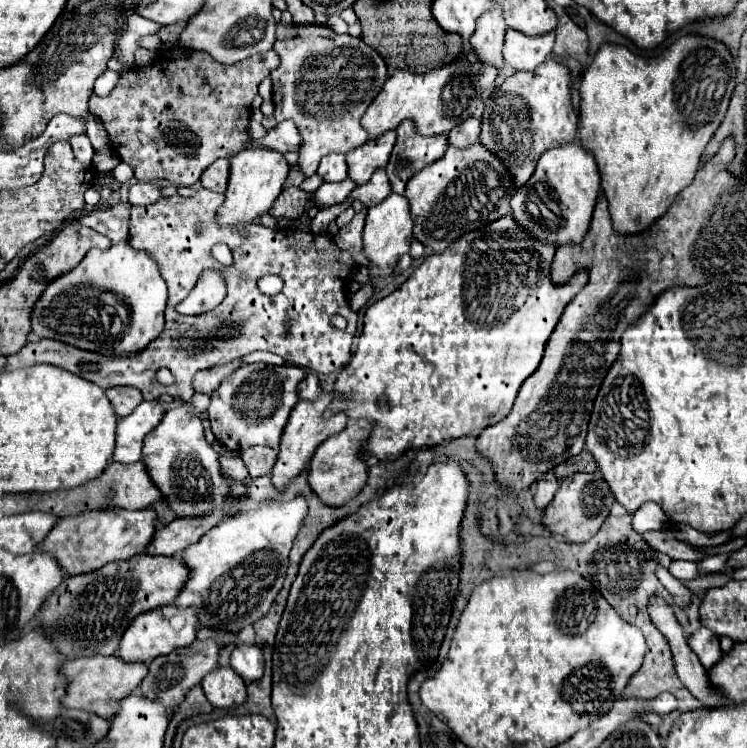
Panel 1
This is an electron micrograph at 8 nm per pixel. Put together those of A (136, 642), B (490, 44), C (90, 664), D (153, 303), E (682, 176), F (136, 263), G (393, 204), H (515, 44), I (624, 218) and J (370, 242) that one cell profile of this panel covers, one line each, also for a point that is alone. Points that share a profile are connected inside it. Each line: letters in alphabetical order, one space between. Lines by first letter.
A
B
C
D F
E I
G J
H

